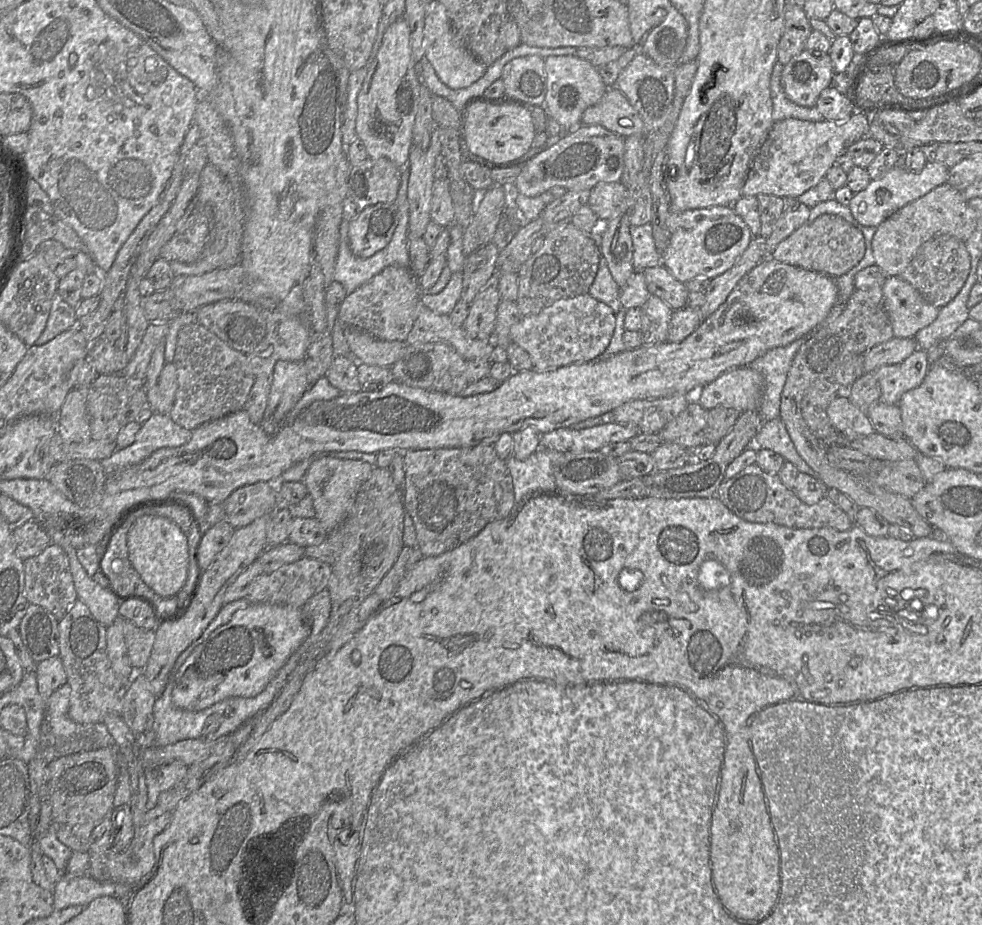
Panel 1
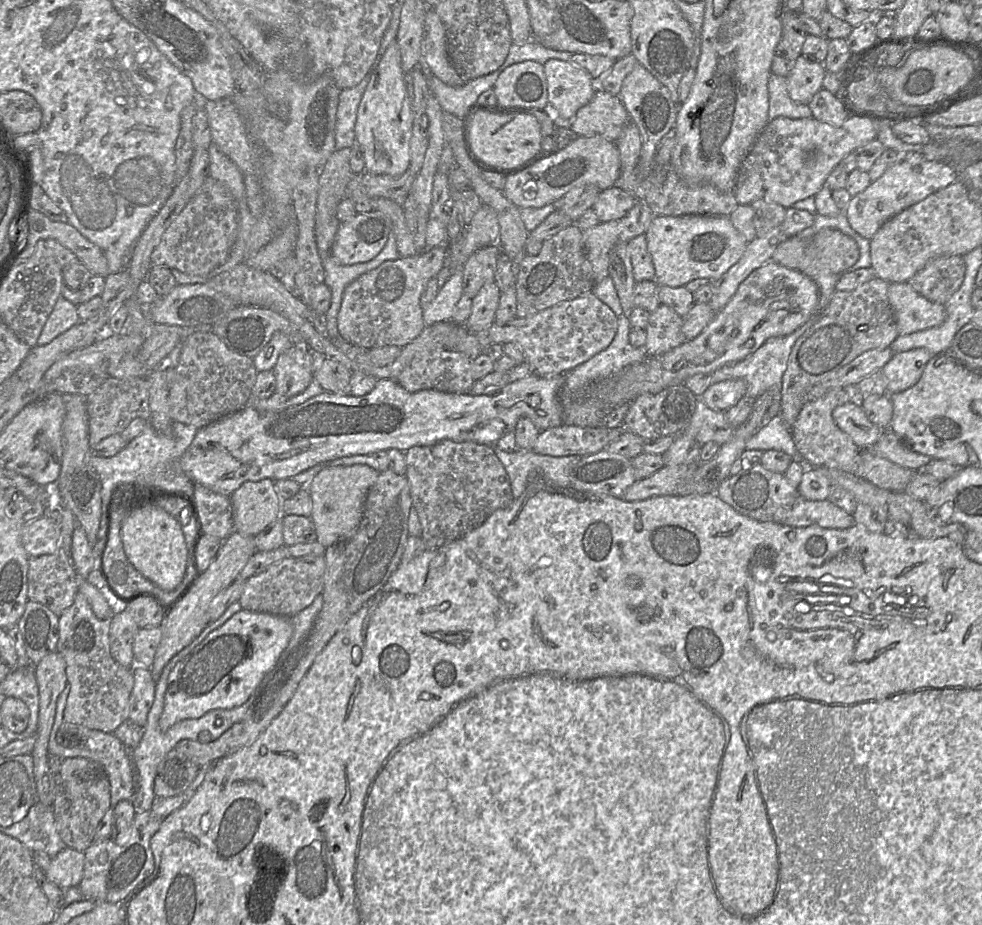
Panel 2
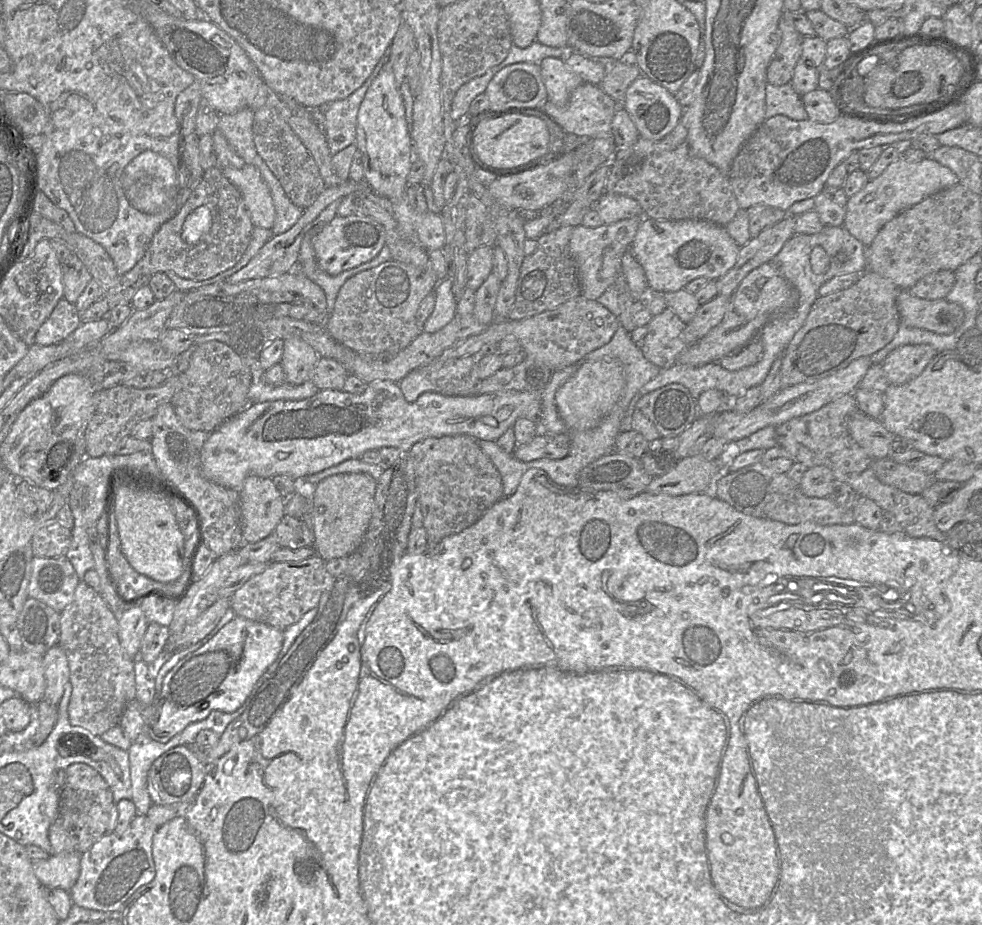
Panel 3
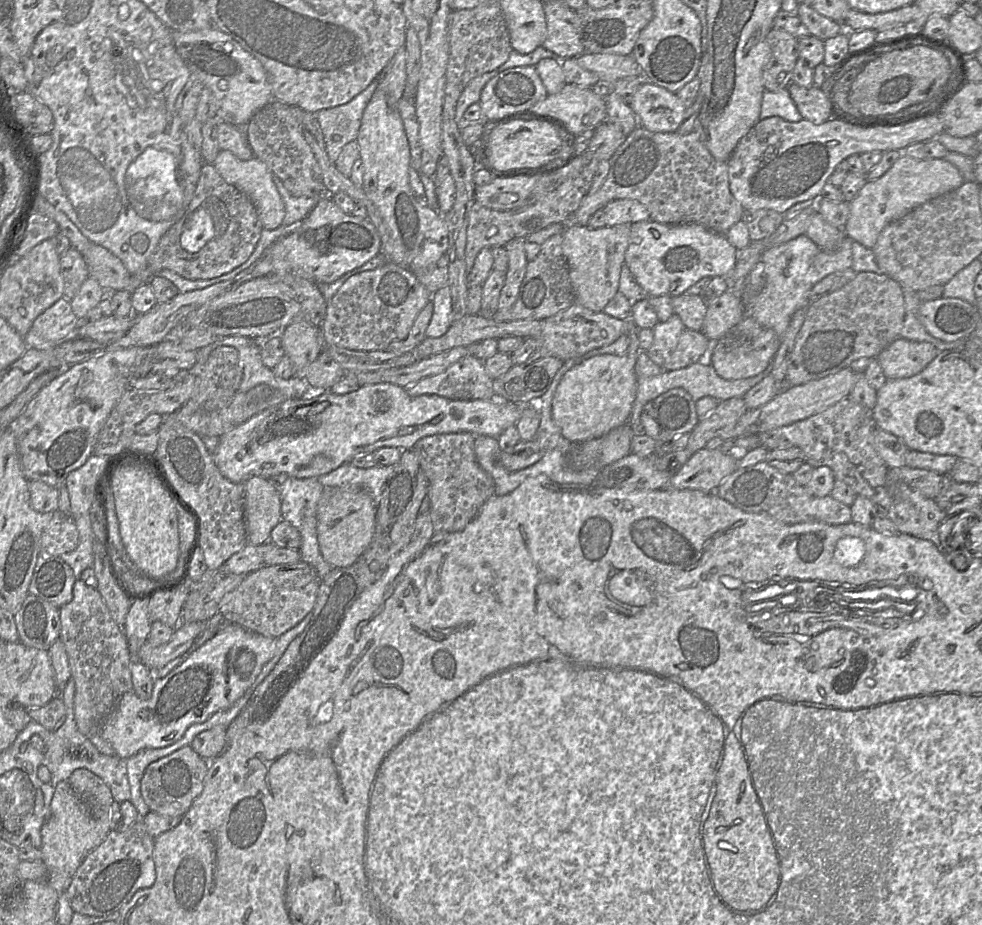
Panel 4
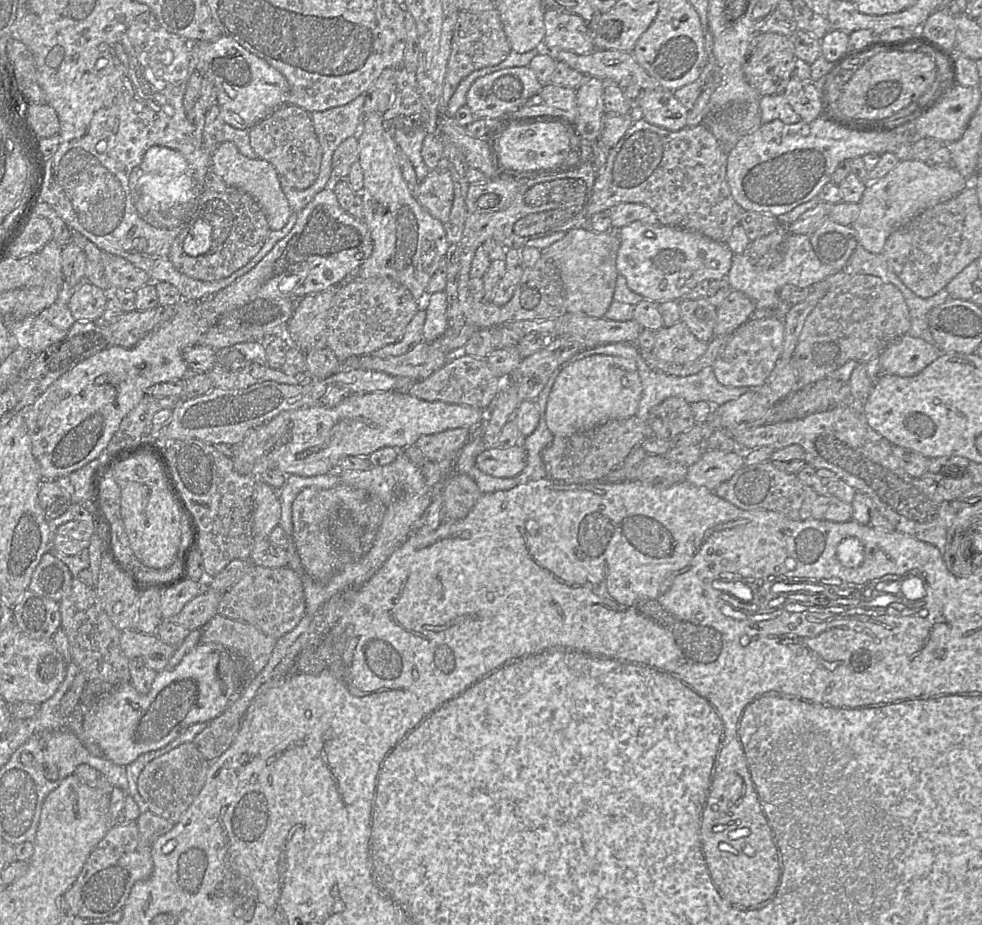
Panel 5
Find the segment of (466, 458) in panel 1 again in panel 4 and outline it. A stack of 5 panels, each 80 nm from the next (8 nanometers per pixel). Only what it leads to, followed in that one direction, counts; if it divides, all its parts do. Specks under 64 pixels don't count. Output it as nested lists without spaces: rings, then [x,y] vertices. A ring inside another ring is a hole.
[[[470,432],[435,434],[418,440],[411,448],[418,457],[419,466],[429,482],[429,513],[434,527],[434,535],[463,530],[479,513],[482,506],[495,495],[492,477],[478,464],[474,452],[475,435]]]

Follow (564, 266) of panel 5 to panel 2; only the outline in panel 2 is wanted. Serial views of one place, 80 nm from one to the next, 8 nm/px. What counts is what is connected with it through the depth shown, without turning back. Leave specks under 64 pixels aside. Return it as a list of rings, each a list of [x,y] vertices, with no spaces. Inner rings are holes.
[[[636,200],[635,205],[622,218],[599,223],[582,231],[585,254],[592,266],[594,285],[609,275],[609,252],[618,242],[629,242],[645,233],[653,219],[646,202]]]

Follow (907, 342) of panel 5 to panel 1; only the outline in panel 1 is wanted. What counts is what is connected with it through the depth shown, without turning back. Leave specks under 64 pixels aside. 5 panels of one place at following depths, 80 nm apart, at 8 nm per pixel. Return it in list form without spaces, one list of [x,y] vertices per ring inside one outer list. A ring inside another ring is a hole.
[[[917,349],[901,363],[878,368],[874,375],[881,387],[880,401],[897,404],[904,393],[921,385],[929,367],[927,352]]]

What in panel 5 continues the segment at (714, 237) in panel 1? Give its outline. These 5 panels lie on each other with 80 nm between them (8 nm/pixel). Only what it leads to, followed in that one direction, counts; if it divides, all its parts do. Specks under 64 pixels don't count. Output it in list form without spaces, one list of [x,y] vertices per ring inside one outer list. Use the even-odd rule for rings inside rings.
[[[645,222],[632,223],[610,231],[617,231],[620,247],[617,252],[616,267],[627,280],[628,287],[635,293],[655,303],[680,301],[704,280],[727,278],[732,266],[733,252],[726,243],[716,242],[699,233],[665,225],[650,225]]]

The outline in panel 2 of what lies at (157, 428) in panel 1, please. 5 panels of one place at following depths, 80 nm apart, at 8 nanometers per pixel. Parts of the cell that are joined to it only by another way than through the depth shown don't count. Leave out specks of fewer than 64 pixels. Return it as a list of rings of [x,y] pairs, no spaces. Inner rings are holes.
[[[173,421],[170,435],[164,435],[156,432],[149,422],[143,432],[116,455],[99,457],[91,453],[86,465],[90,466],[100,478],[102,513],[105,512],[109,496],[113,496],[123,484],[131,483],[179,490],[192,495],[194,482],[187,478],[178,478],[175,474],[175,460],[180,460],[197,431],[198,429],[193,426]]]

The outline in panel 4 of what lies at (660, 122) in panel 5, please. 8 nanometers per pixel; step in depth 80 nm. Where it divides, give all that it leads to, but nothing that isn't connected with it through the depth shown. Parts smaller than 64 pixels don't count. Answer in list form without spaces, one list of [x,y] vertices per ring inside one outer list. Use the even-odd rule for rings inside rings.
[[[650,82],[641,83],[630,107],[641,126],[651,132],[675,132],[684,120],[686,107],[675,93]]]

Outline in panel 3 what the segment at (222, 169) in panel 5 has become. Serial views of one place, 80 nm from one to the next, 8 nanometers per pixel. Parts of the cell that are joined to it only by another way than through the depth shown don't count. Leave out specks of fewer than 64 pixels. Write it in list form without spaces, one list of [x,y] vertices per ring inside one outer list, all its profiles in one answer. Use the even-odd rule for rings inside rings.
[[[249,164],[241,168],[226,167],[223,175],[241,192],[254,226],[271,229],[275,208],[268,186],[259,170]]]

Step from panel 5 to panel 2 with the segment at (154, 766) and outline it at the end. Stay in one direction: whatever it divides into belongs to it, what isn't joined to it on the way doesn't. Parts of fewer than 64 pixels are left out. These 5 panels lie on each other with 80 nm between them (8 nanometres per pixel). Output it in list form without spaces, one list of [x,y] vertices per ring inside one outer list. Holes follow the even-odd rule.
[[[172,749],[159,763],[153,790],[156,797],[173,797],[183,793],[194,781],[200,767]]]

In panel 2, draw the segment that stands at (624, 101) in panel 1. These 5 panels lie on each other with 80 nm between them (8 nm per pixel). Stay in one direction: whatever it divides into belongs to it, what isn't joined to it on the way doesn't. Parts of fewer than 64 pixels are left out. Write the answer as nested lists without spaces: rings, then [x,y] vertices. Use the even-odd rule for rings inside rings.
[[[597,88],[592,99],[569,122],[569,128],[578,136],[599,135],[616,141],[631,122],[619,95]]]

